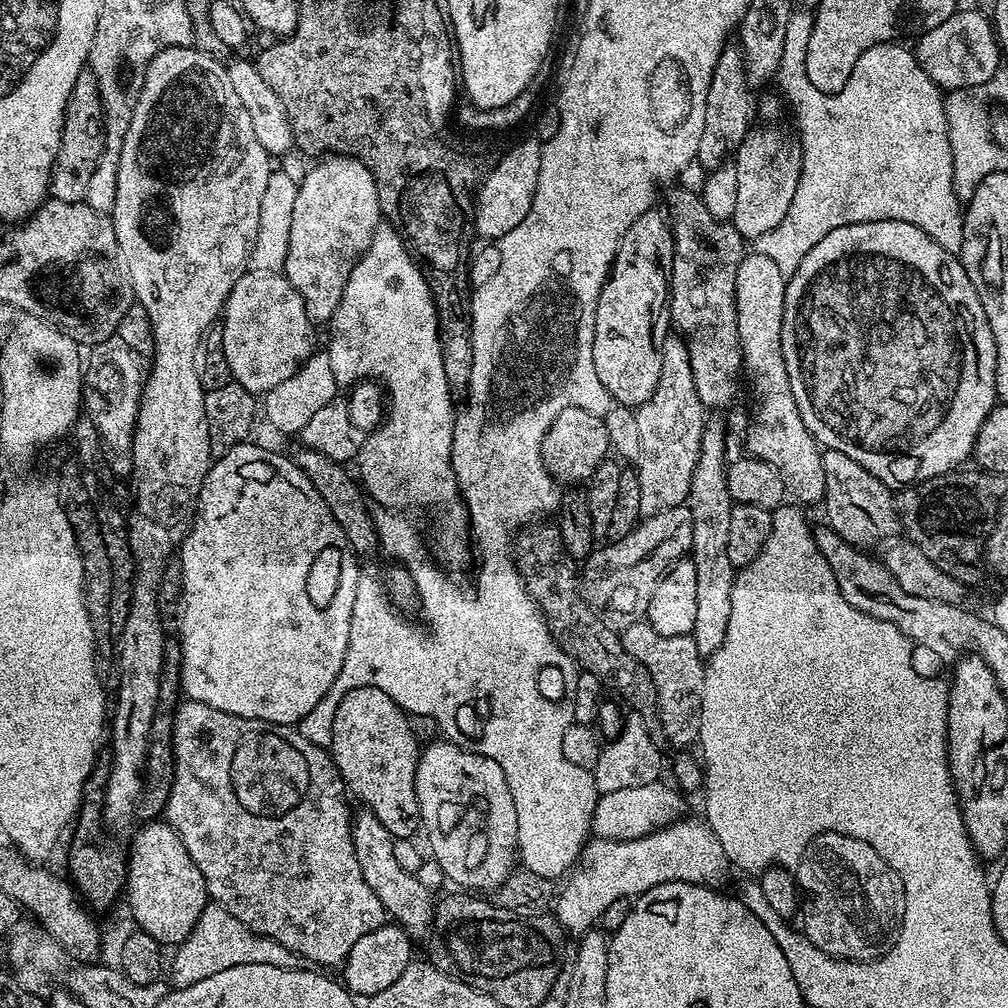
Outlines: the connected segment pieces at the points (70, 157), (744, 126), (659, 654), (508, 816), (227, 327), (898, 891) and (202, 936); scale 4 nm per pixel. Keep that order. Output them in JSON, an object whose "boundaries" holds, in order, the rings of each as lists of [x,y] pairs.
{"boundaries":[[[[92,71],[80,72],[64,118],[60,155],[50,185],[51,199],[84,203],[90,178],[94,175],[94,168],[98,166],[98,158],[104,149],[104,120],[104,107],[98,90],[98,82]]],[[[725,46],[714,68],[710,90],[706,96],[706,122],[702,130],[702,142],[698,142],[696,160],[704,170],[721,168],[735,153],[736,148],[754,127],[758,116],[758,100],[744,73],[744,56],[736,46]]],[[[641,622],[623,629],[622,639],[626,650],[646,670],[650,670],[650,678],[654,678],[654,686],[658,694],[658,724],[664,727],[664,736],[680,750],[695,745],[700,739],[700,715],[702,714],[702,690],[704,689],[705,657],[700,655],[698,646],[692,641],[691,636],[667,636],[658,634],[654,626],[647,622]]],[[[440,738],[421,751],[416,771],[416,801],[420,807],[422,832],[428,835],[428,844],[432,847],[430,856],[442,866],[447,879],[460,887],[457,889],[488,894],[491,888],[492,891],[500,889],[517,867],[518,814],[514,810],[514,798],[510,798],[508,773],[494,762],[494,758],[462,745]]],[[[245,272],[238,282],[234,282],[234,290],[228,292],[222,313],[225,343],[219,351],[232,371],[231,379],[250,393],[268,393],[299,371],[302,363],[312,355],[317,347],[316,332],[312,327],[314,321],[306,310],[304,299],[284,275]]],[[[824,832],[812,839],[799,864],[795,865],[794,875],[802,897],[802,931],[821,954],[834,960],[867,962],[880,959],[892,949],[902,926],[906,898],[902,878],[876,853],[874,846],[837,832]]],[[[209,902],[202,910],[194,930],[175,949],[170,956],[171,983],[177,988],[185,988],[194,982],[202,982],[202,978],[210,978],[210,974],[219,974],[221,970],[230,970],[230,966],[246,966],[247,964],[265,964],[279,968],[301,967],[301,957],[286,950],[278,942],[250,931],[234,914],[215,902]]]]}

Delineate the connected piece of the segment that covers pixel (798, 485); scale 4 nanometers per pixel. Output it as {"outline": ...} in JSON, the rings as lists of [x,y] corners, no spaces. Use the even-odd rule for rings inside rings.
{"outline":[[[751,251],[739,263],[735,308],[740,353],[744,359],[742,372],[746,380],[748,376],[753,400],[752,421],[748,424],[744,444],[749,457],[764,460],[780,472],[787,495],[793,501],[808,505],[815,500],[816,503],[823,501],[826,470],[822,470],[824,452],[806,422],[802,422],[802,414],[798,414],[798,402],[794,402],[794,390],[790,390],[790,374],[786,374],[786,358],[781,348],[786,288],[787,277],[775,261],[761,252]]]}

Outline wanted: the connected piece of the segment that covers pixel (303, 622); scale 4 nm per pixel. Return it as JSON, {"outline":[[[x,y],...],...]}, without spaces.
{"outline":[[[253,442],[240,443],[234,445],[233,448],[219,457],[209,468],[204,485],[200,491],[200,500],[196,504],[196,516],[192,519],[192,529],[189,530],[188,536],[178,549],[178,561],[180,560],[180,588],[184,591],[184,609],[180,612],[180,633],[178,639],[180,642],[180,686],[183,695],[189,700],[197,700],[206,706],[214,706],[214,710],[226,710],[226,714],[234,714],[238,718],[246,718],[247,720],[261,720],[262,722],[270,722],[271,724],[291,724],[299,725],[302,718],[306,718],[306,714],[310,714],[310,710],[314,710],[314,706],[318,706],[318,702],[322,702],[322,698],[334,686],[334,678],[338,678],[338,670],[342,670],[342,662],[346,658],[346,646],[350,642],[350,622],[345,614],[339,613],[334,617],[338,621],[335,625],[326,624],[326,615],[323,610],[314,603],[310,602],[310,594],[306,592],[306,576],[310,571],[310,566],[314,563],[314,558],[327,547],[338,547],[344,549],[348,545],[346,534],[342,530],[342,526],[338,526],[338,522],[334,518],[334,514],[330,514],[330,506],[326,506],[326,502],[322,502],[322,494],[318,494],[318,490],[314,490],[314,486],[310,482],[310,478],[306,478],[306,474],[302,474],[302,470],[296,465],[295,459],[283,456],[280,452],[271,452],[268,448],[263,448],[260,444],[252,444]]]}

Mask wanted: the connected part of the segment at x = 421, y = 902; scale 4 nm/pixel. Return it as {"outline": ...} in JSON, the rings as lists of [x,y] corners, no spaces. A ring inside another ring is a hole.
{"outline":[[[360,810],[355,813],[352,822],[352,841],[354,854],[358,858],[358,866],[362,869],[362,878],[366,878],[366,886],[378,894],[378,902],[382,902],[385,913],[399,924],[409,936],[427,937],[434,923],[434,892],[422,886],[417,873],[402,870],[402,862],[394,854],[396,840],[378,822],[373,812]]]}

